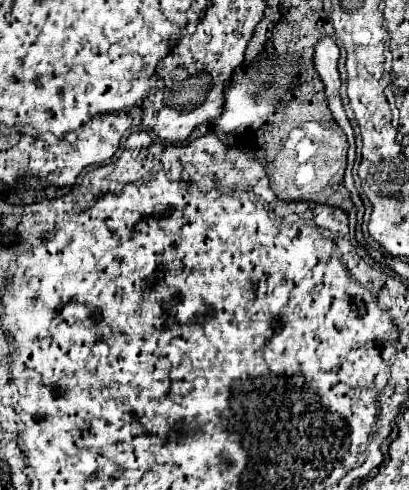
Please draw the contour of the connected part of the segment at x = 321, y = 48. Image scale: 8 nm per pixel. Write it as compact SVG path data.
M322 38L318 44L316 44L316 52L314 52L314 70L318 72L320 80L324 82L324 88L326 88L326 98L328 98L328 108L334 116L334 122L344 130L346 138L348 138L348 144L350 144L350 150L348 150L348 166L346 166L346 174L344 174L344 184L354 184L354 178L352 178L352 164L354 164L354 150L356 150L356 144L354 144L354 130L350 126L350 120L346 118L346 112L342 108L342 100L340 100L340 74L338 74L338 68L336 68L336 62L338 62L338 46L334 44L332 38Z

